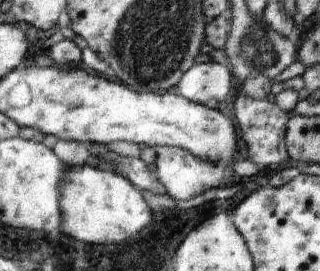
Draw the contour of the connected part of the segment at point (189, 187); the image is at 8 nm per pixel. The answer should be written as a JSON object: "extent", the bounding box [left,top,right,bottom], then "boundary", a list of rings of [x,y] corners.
{"extent":[154,145,226,200],"boundary":[[[167,145],[155,146],[154,149],[156,150],[154,172],[165,192],[174,200],[189,200],[213,186],[218,186],[221,178],[226,176],[226,170],[223,170],[221,165],[205,162],[185,149]]]}

